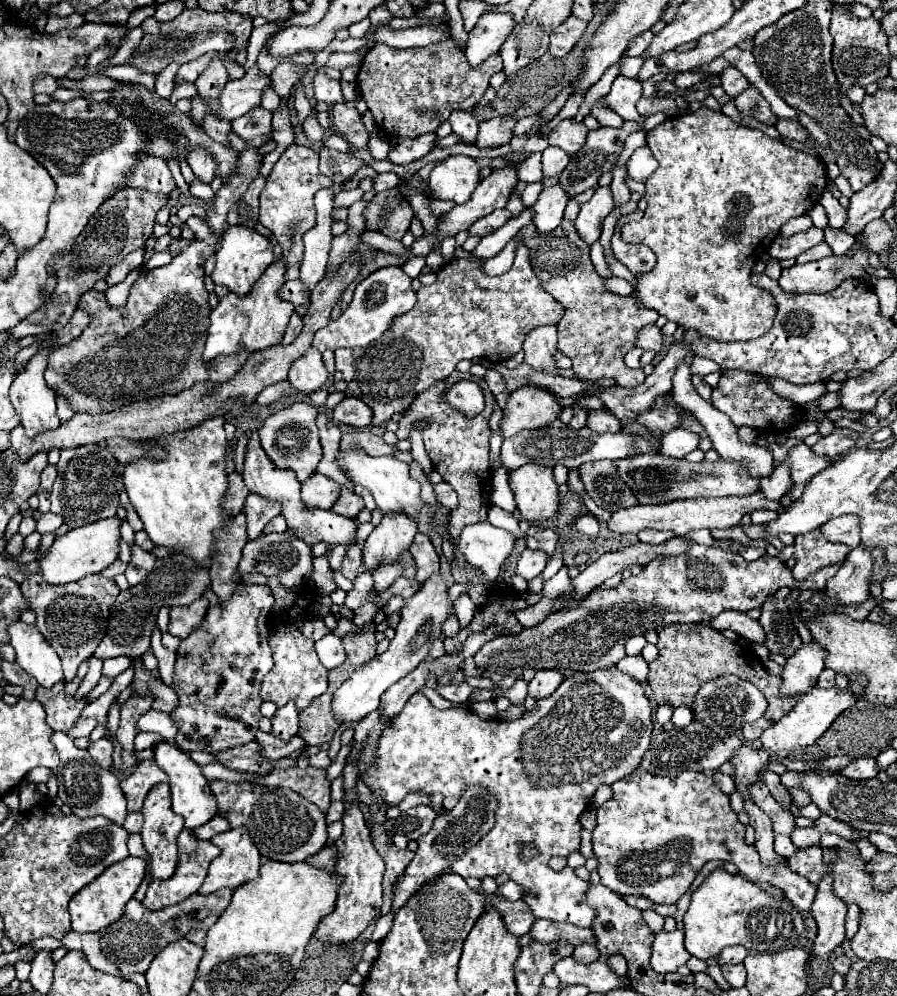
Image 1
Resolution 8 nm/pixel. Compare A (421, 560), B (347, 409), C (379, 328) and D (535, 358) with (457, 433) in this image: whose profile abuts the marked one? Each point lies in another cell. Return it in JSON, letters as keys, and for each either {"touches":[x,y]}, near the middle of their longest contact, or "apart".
{"A":"apart","B":"apart","C":"apart","D":"apart"}

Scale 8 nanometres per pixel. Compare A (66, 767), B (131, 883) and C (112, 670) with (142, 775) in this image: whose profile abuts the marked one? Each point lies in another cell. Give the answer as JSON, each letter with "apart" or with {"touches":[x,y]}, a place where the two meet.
{"A":{"touches":[124,796]},"B":"apart","C":"apart"}

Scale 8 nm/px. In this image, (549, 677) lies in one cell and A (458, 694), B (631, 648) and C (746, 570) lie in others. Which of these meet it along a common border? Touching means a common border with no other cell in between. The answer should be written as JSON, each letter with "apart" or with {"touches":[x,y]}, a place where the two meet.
{"A":"apart","B":"apart","C":{"touches":[551,668]}}

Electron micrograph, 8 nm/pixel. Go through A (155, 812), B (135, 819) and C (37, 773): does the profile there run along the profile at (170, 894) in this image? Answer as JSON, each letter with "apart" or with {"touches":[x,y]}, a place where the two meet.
{"A":{"touches":[177,858]},"B":"apart","C":"apart"}

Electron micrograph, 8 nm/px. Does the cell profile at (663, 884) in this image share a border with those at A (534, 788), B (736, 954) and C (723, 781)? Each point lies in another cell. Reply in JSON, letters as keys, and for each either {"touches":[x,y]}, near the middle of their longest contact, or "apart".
{"A":{"touches":[625,776]},"B":"apart","C":{"touches":[718,786]}}

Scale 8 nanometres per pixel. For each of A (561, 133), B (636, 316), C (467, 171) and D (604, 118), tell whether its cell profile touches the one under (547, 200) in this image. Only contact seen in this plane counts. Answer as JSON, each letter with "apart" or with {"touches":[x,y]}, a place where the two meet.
{"A":"apart","B":{"touches":[555,227]},"C":"apart","D":"apart"}

